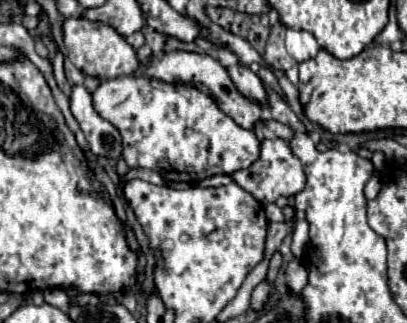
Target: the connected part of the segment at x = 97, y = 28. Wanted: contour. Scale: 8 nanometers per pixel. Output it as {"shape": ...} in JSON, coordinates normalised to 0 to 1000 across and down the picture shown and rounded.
{"shape":[[[172,53],[157,71],[157,139],[167,158],[167,183],[206,226],[241,245],[280,245],[295,232],[324,232],[339,207],[339,170],[324,139],[310,133],[300,108],[290,108],[275,84],[251,71],[221,71],[206,53]]]}

